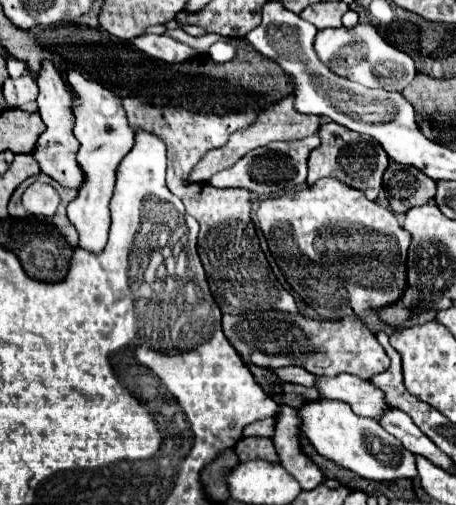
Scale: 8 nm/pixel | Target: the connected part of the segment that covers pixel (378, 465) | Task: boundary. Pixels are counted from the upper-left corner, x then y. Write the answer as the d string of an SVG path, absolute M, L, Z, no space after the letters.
M326 398L308 402L298 410L298 414L302 418L304 436L310 440L310 444L320 456L338 466L374 482L394 482L400 478L414 478L418 474L414 454L408 452L392 434L388 434L376 418L356 416L348 404Z

